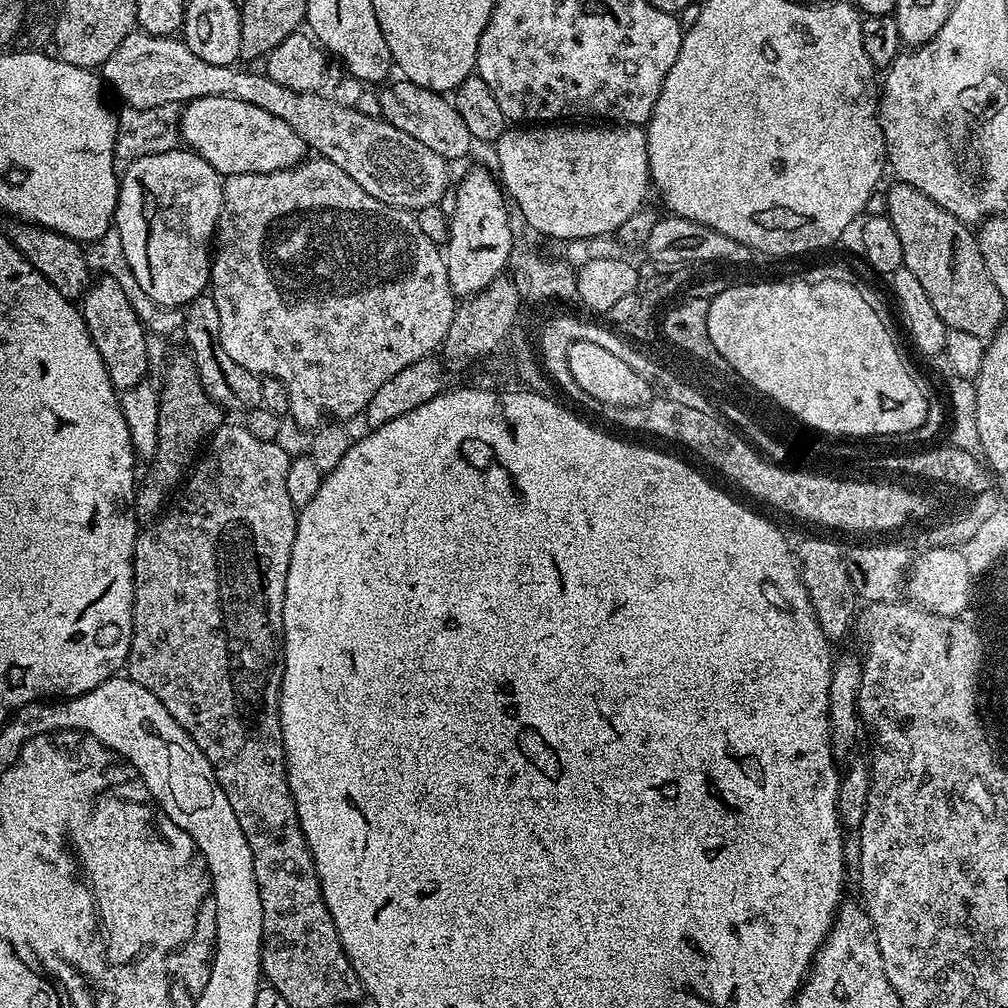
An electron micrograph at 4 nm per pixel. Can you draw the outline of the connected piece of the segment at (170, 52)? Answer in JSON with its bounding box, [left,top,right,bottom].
[100,30,450,210]

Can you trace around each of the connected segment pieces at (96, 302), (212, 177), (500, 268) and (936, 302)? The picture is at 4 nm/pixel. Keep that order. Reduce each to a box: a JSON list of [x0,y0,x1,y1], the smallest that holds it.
[[82,275,150,390],[114,146,224,308],[446,168,514,298],[886,182,1006,338]]

